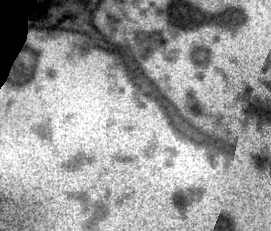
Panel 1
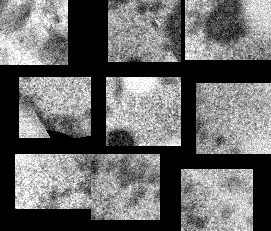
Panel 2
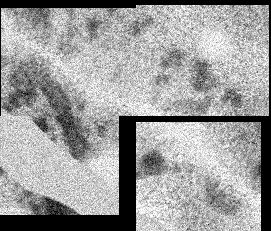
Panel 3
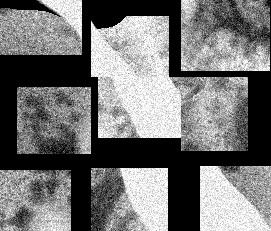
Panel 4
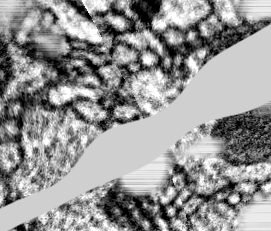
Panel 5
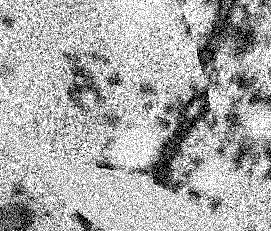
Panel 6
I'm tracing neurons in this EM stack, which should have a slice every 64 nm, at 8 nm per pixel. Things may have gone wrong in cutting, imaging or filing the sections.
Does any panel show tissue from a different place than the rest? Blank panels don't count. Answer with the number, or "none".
5

